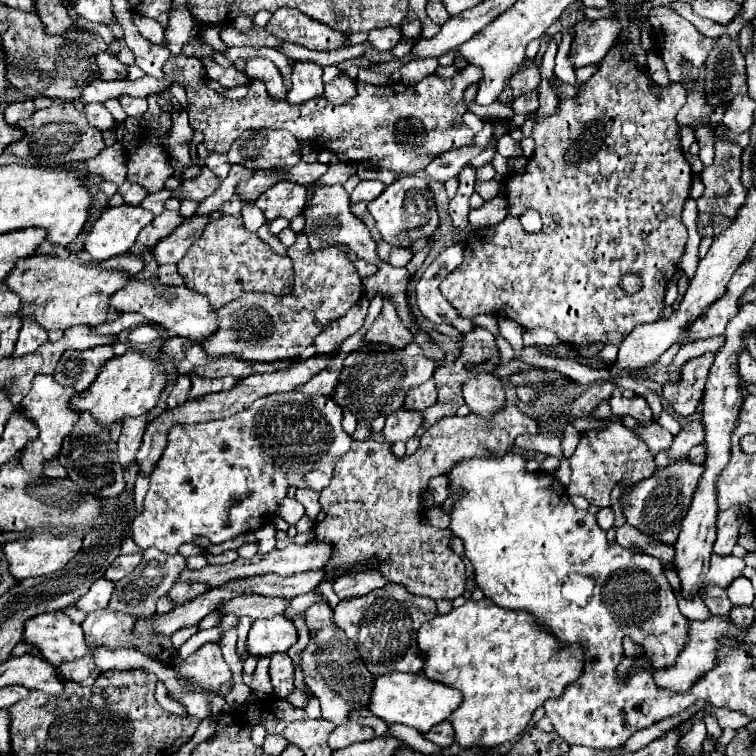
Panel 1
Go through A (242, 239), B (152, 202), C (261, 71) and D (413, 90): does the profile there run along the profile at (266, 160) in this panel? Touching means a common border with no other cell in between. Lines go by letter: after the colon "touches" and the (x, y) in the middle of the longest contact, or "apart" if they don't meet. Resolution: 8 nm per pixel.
A: apart
B: apart
C: apart
D: touches (265, 128)

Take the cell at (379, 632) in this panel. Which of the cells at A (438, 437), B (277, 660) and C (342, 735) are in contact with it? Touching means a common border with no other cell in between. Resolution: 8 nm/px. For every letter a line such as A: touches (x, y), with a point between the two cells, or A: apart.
A: touches (411, 592)
B: apart
C: apart

